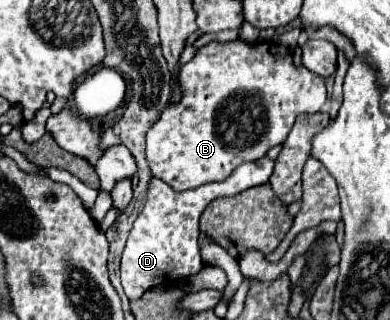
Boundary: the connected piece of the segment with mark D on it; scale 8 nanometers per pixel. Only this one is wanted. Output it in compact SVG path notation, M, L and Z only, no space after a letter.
M263 157L261 161L239 165L225 181L205 183L197 189L189 189L181 193L173 191L161 179L151 177L147 187L145 207L133 223L133 229L129 233L129 239L121 257L121 285L125 289L125 295L131 301L135 301L151 287L177 283L189 275L199 273L203 267L203 261L199 255L197 237L199 237L199 217L203 209L213 199L233 197L249 187L267 183L271 173L273 173L273 161Z

